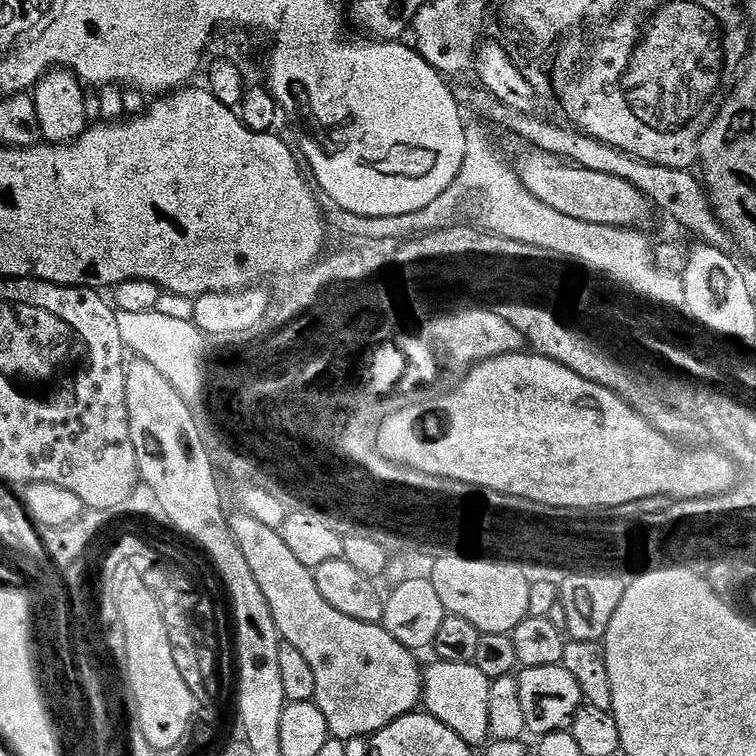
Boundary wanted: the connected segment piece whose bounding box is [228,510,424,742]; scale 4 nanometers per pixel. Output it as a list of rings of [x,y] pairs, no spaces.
[[[243,510],[232,512],[228,522],[270,606],[281,641],[298,650],[298,654],[302,654],[302,658],[306,658],[310,665],[314,674],[314,703],[318,710],[322,710],[328,731],[335,739],[347,742],[371,738],[386,726],[390,726],[390,722],[408,716],[421,707],[424,699],[424,678],[422,668],[416,665],[416,660],[412,657],[415,656],[413,649],[402,646],[402,642],[398,642],[384,629],[383,623],[358,622],[342,614],[342,610],[334,610],[334,606],[330,606],[330,602],[326,602],[326,598],[318,594],[315,571],[298,562],[298,557],[290,550],[290,546],[286,546],[279,531],[270,529]]]

